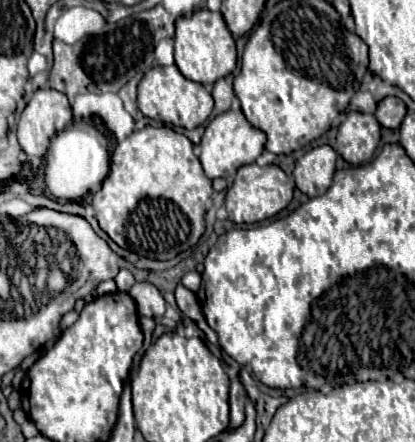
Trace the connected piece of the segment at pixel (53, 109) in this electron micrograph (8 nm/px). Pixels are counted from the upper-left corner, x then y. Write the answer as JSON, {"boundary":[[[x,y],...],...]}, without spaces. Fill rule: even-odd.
{"boundary":[[[38,89],[22,111],[17,126],[20,147],[28,155],[42,157],[50,139],[72,123],[72,109],[64,93],[56,89]]]}

